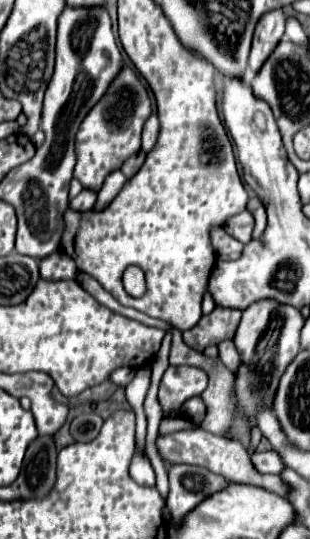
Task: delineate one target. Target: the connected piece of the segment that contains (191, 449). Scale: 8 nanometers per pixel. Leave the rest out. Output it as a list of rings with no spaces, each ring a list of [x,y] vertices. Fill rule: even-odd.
[[[186,429],[186,431],[178,431],[166,437],[158,437],[158,453],[162,455],[162,459],[166,463],[188,463],[188,465],[200,465],[210,469],[212,473],[222,475],[224,479],[228,479],[230,483],[244,483],[244,485],[256,485],[262,487],[266,491],[272,491],[280,497],[288,497],[288,493],[292,491],[290,485],[286,481],[282,481],[282,477],[278,475],[262,475],[260,471],[256,471],[248,451],[238,443],[238,441],[230,441],[218,435],[212,435],[204,429]]]

